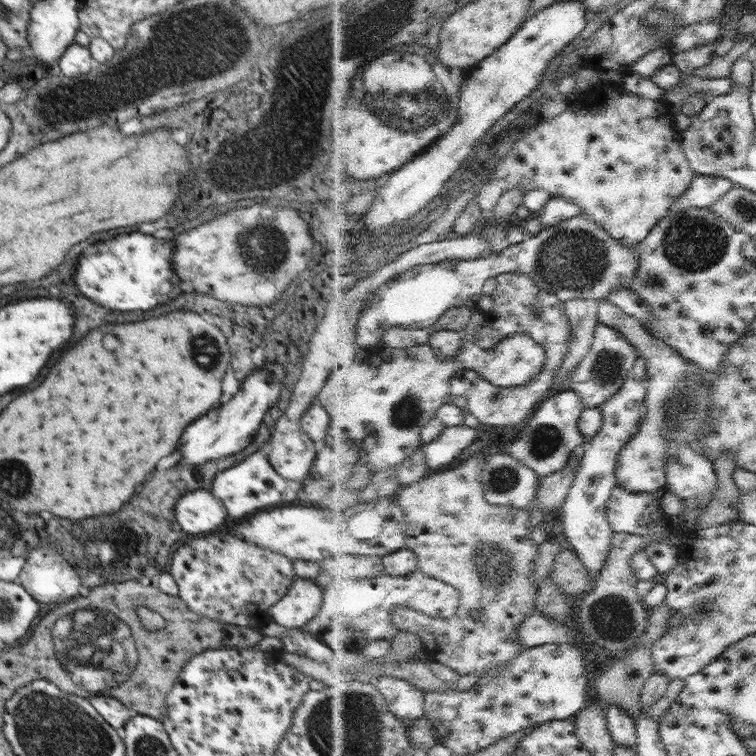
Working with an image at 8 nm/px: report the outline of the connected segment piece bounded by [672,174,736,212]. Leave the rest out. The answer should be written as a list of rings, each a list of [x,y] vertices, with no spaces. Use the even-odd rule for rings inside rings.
[[[698,175],[688,193],[673,206],[672,211],[690,211],[692,208],[711,208],[720,203],[736,184],[728,178],[714,175]]]

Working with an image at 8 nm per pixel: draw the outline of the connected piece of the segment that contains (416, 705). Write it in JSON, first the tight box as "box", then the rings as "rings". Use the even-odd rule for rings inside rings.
{"box":[375,676,427,720],"rings":[[[378,676],[375,679],[379,689],[387,697],[392,712],[410,720],[426,716],[427,691],[397,677]]]}

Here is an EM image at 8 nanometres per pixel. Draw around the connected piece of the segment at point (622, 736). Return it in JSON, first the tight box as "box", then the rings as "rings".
{"box":[607,704,638,751],"rings":[[[620,704],[609,705],[607,717],[609,718],[610,731],[612,731],[616,743],[624,745],[624,747],[634,747],[638,751],[637,721],[633,716],[630,716],[625,707]]]}

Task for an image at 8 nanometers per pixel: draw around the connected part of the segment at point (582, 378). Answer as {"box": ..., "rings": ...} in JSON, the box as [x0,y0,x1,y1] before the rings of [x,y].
{"box":[570,322,639,409],"rings":[[[601,322],[596,331],[592,350],[572,374],[570,389],[583,396],[586,409],[602,407],[607,400],[624,388],[624,384],[632,376],[632,370],[639,358],[639,348],[632,339],[628,338],[620,329]]]}

